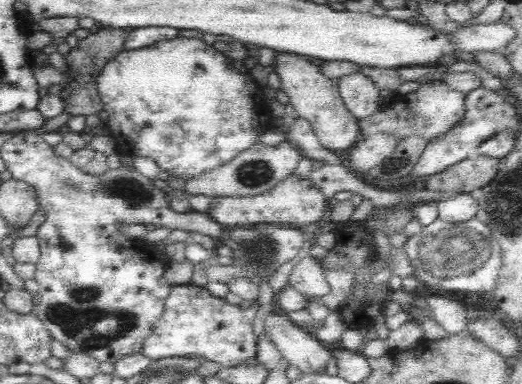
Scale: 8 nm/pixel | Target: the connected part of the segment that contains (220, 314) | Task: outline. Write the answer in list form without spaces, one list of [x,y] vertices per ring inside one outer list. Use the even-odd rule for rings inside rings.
[[[195,284],[175,285],[164,302],[163,314],[144,340],[140,353],[151,361],[167,357],[203,357],[225,367],[236,367],[244,360],[256,356],[257,343],[252,321],[259,303],[242,309],[227,303]]]

